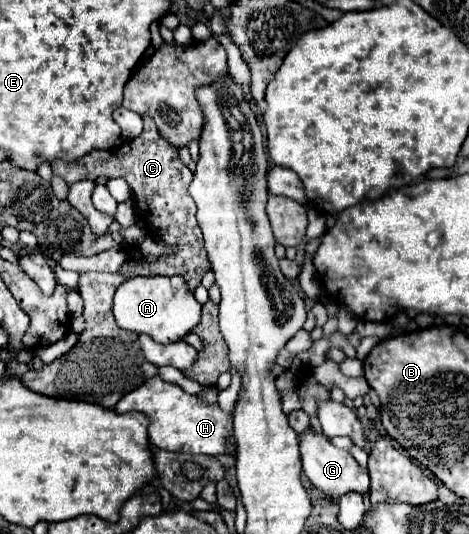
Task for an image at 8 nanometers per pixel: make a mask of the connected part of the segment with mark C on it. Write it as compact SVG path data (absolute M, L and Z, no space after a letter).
M143 114L143 122L145 122L143 134L139 134L133 140L125 140L119 148L93 150L93 152L85 154L83 158L77 158L75 162L55 160L51 164L51 168L53 168L53 174L61 176L67 184L73 184L79 180L95 182L99 176L125 178L129 182L129 186L133 188L133 200L137 206L139 220L151 230L153 236L161 238L169 246L177 246L177 252L165 254L157 262L145 262L145 264L127 262L121 268L121 272L127 278L137 276L137 274L145 274L145 276L181 274L187 280L189 290L195 290L201 284L203 274L209 270L209 262L207 262L207 254L203 248L203 234L195 220L195 202L187 194L187 186L189 186L193 174L179 160L179 152L175 152L175 148L161 138L155 122L147 114Z

